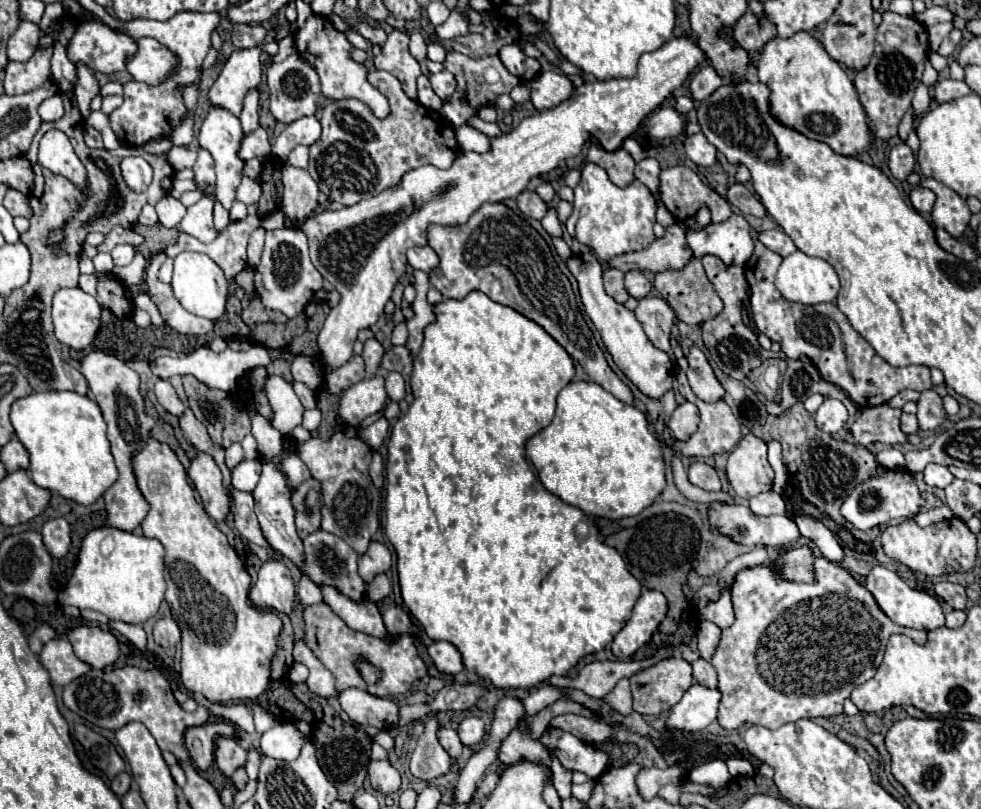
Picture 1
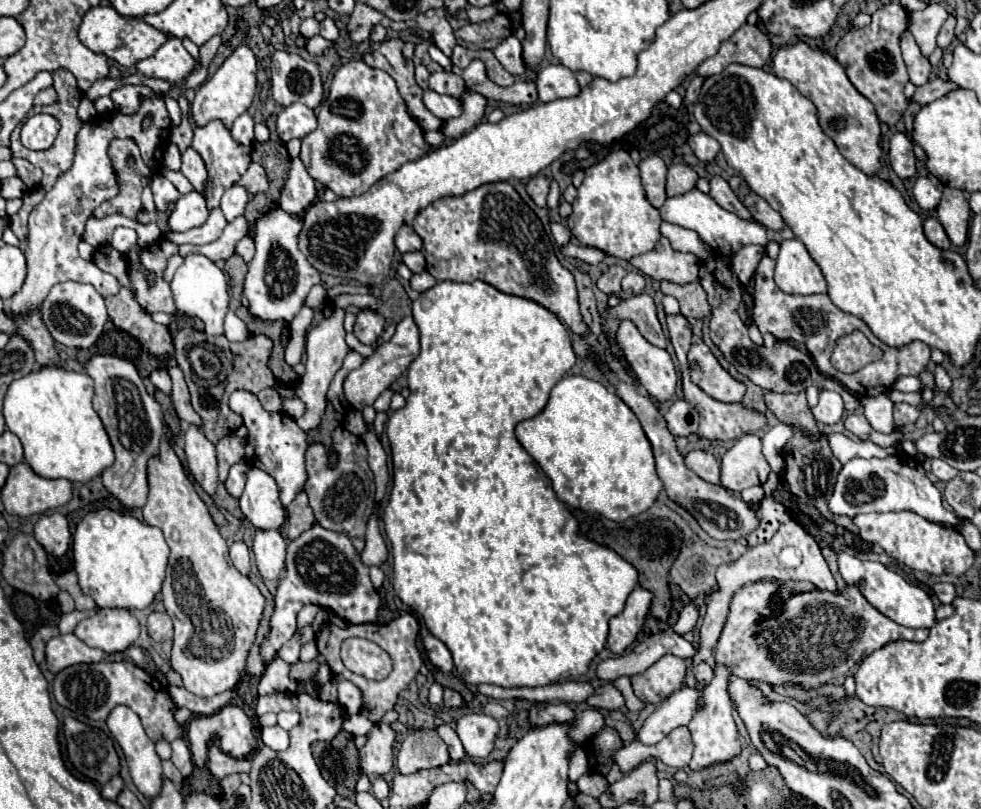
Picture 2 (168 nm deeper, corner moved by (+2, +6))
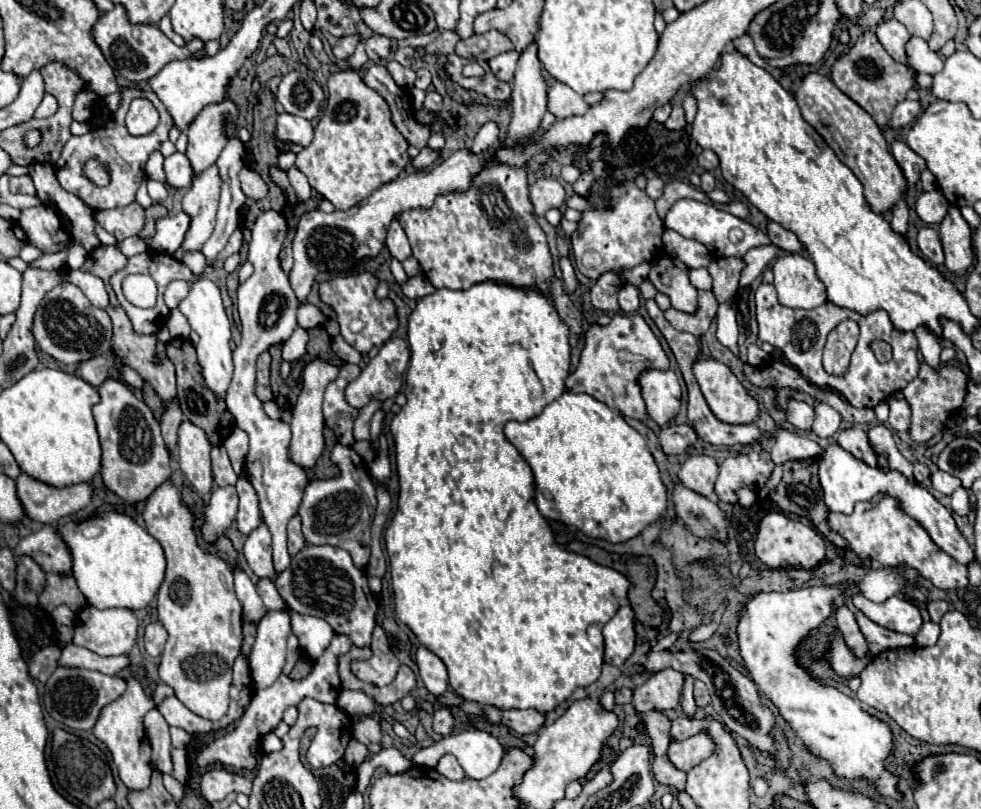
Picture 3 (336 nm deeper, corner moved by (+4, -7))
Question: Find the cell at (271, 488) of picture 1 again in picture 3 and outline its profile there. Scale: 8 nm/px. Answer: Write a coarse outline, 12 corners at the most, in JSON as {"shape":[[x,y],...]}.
{"shape":[[241,477],[237,527],[249,535],[261,521],[253,485]]}

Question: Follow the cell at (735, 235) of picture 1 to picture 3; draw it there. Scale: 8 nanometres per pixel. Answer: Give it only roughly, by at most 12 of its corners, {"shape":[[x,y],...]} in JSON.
{"shape":[[675,201],[665,227],[713,257],[743,257],[767,233],[715,205]]}

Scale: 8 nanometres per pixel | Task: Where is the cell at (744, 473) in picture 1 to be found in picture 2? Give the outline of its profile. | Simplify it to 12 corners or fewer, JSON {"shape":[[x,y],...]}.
{"shape":[[745,434],[721,460],[733,492],[765,484],[771,468],[761,438]]}

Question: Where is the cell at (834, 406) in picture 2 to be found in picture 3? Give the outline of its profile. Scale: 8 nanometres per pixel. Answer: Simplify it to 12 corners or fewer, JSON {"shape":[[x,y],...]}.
{"shape":[[827,403],[815,405],[813,431],[819,437],[833,437],[841,415]]}

